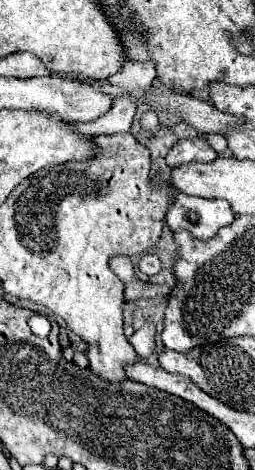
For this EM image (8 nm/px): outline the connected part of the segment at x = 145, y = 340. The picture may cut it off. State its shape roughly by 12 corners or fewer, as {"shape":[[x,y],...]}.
{"shape":[[146,321],[134,331],[130,343],[146,359],[156,349],[156,327]]}

